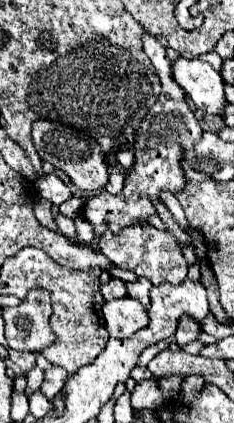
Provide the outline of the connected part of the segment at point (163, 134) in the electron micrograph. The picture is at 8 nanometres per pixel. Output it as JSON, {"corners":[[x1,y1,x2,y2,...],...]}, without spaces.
{"corners":[[153,35,143,37,143,49,147,57,151,59,159,79,161,79,161,95,157,103,147,111,133,143,135,151,135,163,125,173,125,187,119,195,111,195,107,191,99,191,91,197,87,197,83,205,83,217,91,223,95,231,95,239,99,239,105,231,119,233,119,229,127,225,143,225,147,227,149,217,157,215,155,201,161,201,161,193,181,193,187,179,183,173,183,155,187,149,193,149,195,143,199,143,203,129,199,121,195,119,185,91,175,83,171,73,171,61,165,53,165,47,157,43]]}

